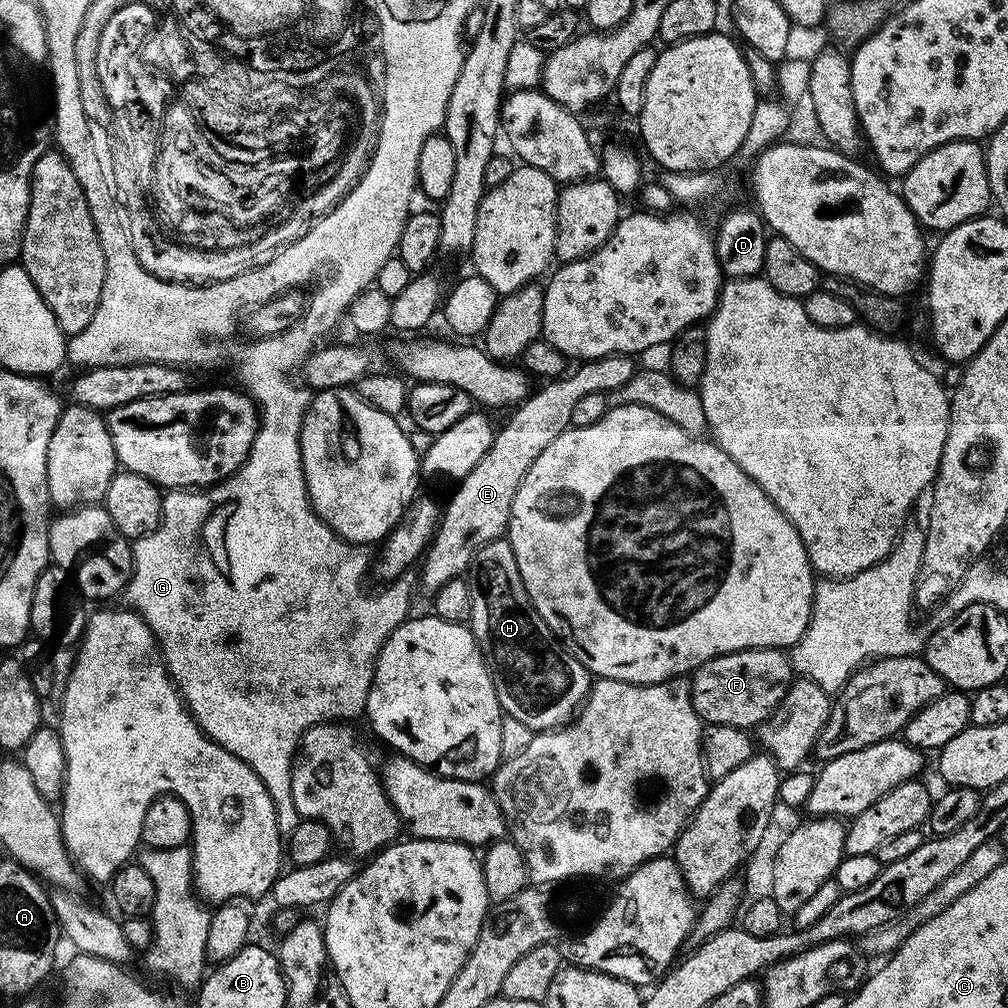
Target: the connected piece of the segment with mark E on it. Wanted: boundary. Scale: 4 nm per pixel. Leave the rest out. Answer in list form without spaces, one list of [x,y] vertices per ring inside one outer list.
[[[616,352],[612,356],[599,356],[596,360],[577,363],[576,369],[573,367],[556,380],[547,381],[540,386],[544,388],[537,387],[507,413],[508,421],[495,429],[492,445],[482,462],[478,462],[478,466],[474,466],[474,470],[455,485],[456,493],[449,498],[448,505],[443,505],[436,534],[419,565],[419,591],[421,588],[427,594],[435,594],[446,582],[461,579],[471,569],[476,551],[507,533],[514,494],[522,478],[526,478],[526,470],[530,470],[534,458],[538,458],[538,454],[542,454],[558,434],[569,428],[574,406],[585,394],[607,394],[626,386],[638,370],[638,364],[632,360],[635,359],[631,355]]]

